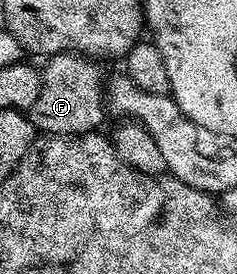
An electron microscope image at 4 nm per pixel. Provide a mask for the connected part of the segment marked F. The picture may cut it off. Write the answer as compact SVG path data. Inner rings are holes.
M53 53L52 65L43 66L38 99L30 107L33 130L44 135L71 133L83 135L97 128L103 117L102 101L96 98L96 73L91 69L89 58L75 53ZM101 109L101 110L100 110Z

